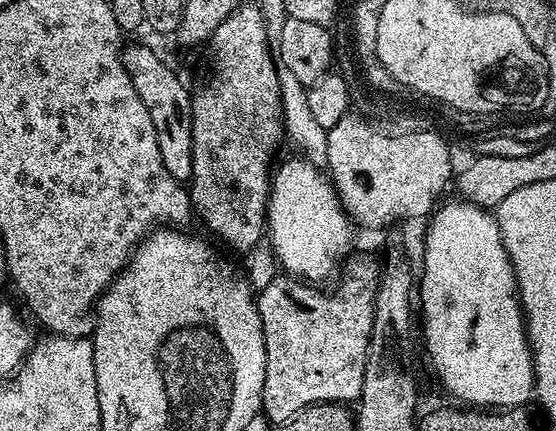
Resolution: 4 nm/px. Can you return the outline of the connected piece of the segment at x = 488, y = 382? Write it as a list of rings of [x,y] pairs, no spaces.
[[[466,201],[444,202],[430,216],[425,227],[423,240],[423,253],[421,256],[421,273],[423,279],[417,283],[417,303],[423,306],[423,343],[427,346],[427,359],[439,378],[439,383],[456,399],[459,405],[478,409],[519,409],[519,406],[528,398],[532,398],[535,389],[535,362],[531,359],[531,345],[527,341],[527,329],[523,308],[519,302],[519,289],[515,281],[515,271],[511,267],[511,260],[507,257],[507,251],[503,248],[503,238],[499,236],[499,225],[494,214],[488,213],[484,208]]]

